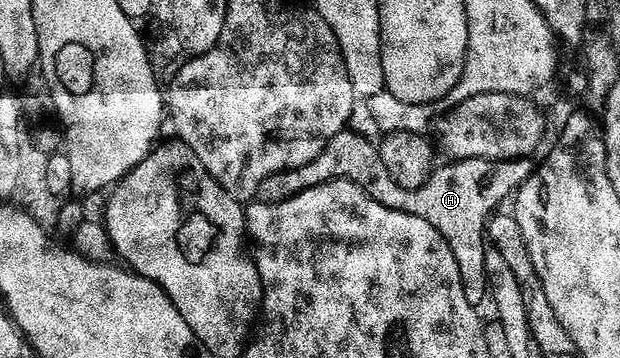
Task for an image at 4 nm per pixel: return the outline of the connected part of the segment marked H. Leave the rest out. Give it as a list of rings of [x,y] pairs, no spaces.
[[[460,158],[441,169],[435,169],[429,180],[415,188],[402,188],[394,198],[387,199],[387,205],[394,210],[402,210],[408,214],[420,216],[428,220],[449,240],[454,249],[454,254],[460,264],[462,279],[465,280],[466,295],[469,302],[480,306],[490,296],[490,275],[486,269],[486,232],[492,212],[506,199],[511,199],[521,187],[537,172],[538,166],[534,160],[523,158],[519,160],[490,160],[486,158]]]

